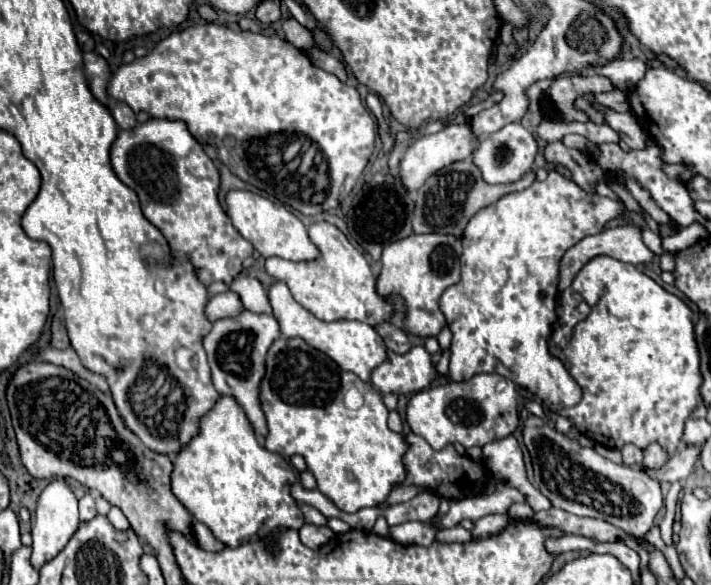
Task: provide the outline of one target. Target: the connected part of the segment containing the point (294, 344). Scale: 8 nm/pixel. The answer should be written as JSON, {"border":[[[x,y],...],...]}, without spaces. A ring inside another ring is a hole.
{"border":[[[279,336],[267,352],[265,368],[267,372],[259,386],[259,402],[269,430],[265,436],[265,448],[285,458],[293,454],[303,456],[309,472],[317,480],[319,492],[323,492],[339,510],[357,512],[359,508],[365,506],[377,506],[387,498],[393,484],[403,482],[405,468],[401,456],[407,452],[407,444],[401,434],[395,434],[387,428],[389,410],[385,408],[381,394],[371,384],[359,380],[353,372],[341,370],[327,354],[311,348],[301,338]],[[353,386],[363,396],[363,406],[357,410],[349,410],[343,400],[345,392],[351,390]]]}

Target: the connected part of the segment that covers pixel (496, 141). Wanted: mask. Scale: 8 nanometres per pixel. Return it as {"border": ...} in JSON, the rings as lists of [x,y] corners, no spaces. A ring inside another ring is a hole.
{"border":[[[513,122],[503,126],[495,134],[489,134],[487,138],[483,138],[473,154],[473,162],[481,168],[483,178],[489,184],[505,184],[505,182],[519,180],[533,166],[535,156],[537,156],[535,136],[527,128],[523,128],[519,122]]]}

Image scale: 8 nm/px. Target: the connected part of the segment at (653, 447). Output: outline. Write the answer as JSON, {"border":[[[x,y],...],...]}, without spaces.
{"border":[[[653,442],[653,444],[649,444],[645,448],[645,460],[643,460],[643,464],[655,468],[655,466],[661,466],[663,462],[667,462],[667,458],[669,458],[667,450],[663,446],[659,446],[657,442]]]}

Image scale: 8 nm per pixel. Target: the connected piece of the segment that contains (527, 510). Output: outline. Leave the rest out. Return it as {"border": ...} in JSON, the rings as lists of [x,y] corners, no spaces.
{"border":[[[521,502],[521,504],[511,504],[509,508],[509,516],[513,520],[521,520],[521,522],[529,522],[533,518],[533,510],[527,502]]]}

